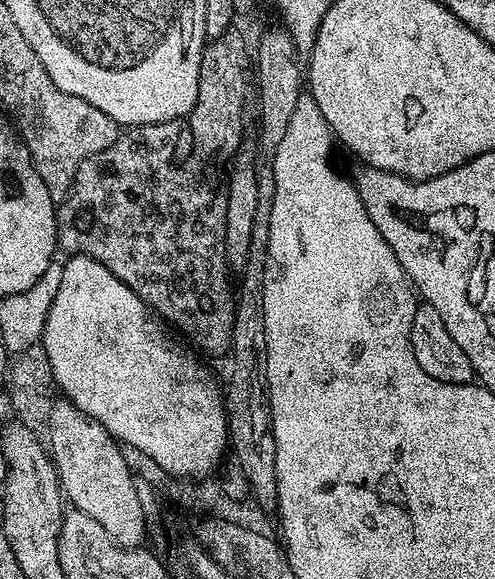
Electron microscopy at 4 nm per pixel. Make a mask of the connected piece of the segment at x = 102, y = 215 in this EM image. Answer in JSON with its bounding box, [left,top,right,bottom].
[55,29,253,356]

